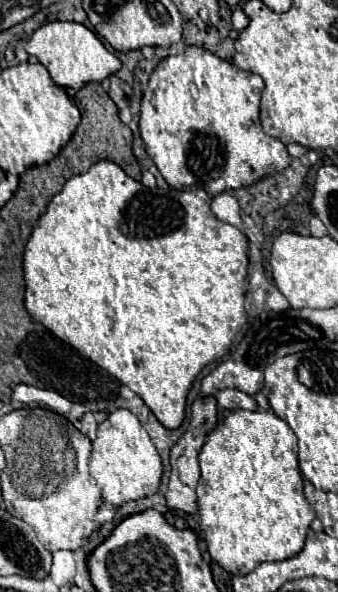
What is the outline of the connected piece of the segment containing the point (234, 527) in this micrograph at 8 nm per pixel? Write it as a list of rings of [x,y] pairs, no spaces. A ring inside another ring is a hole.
[[[269,411],[229,413],[209,435],[199,453],[201,479],[197,485],[200,531],[211,559],[231,575],[251,573],[259,563],[295,557],[303,545],[315,513],[303,495],[303,477],[297,465],[297,437],[291,427]]]

